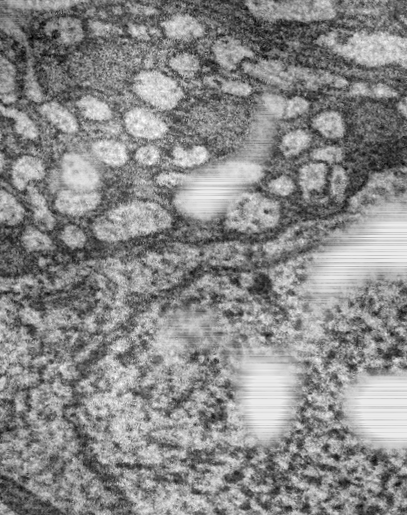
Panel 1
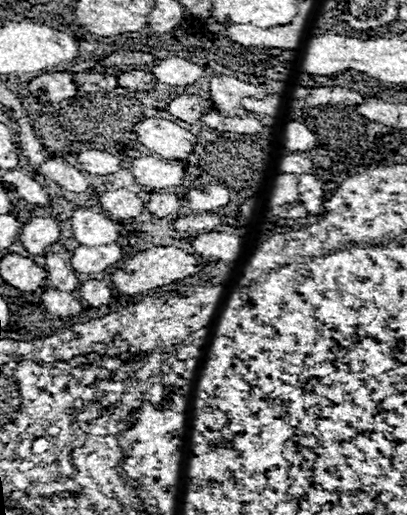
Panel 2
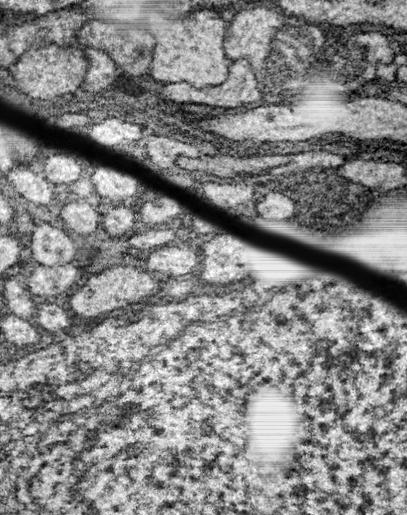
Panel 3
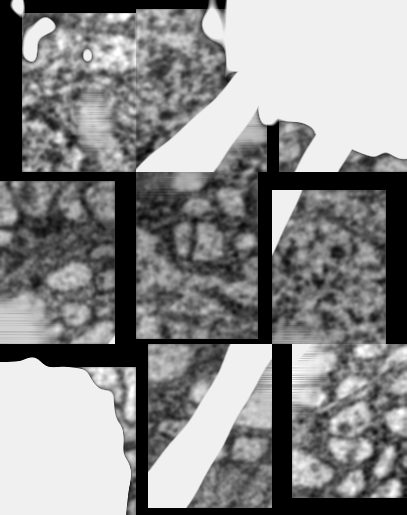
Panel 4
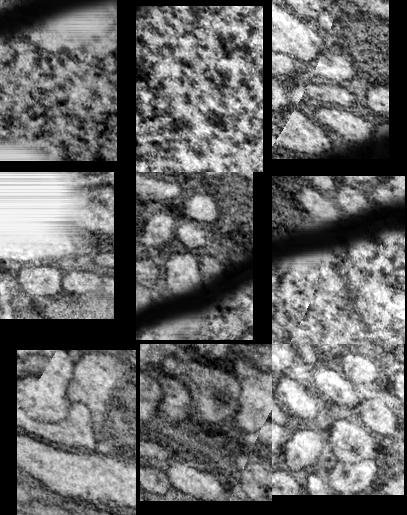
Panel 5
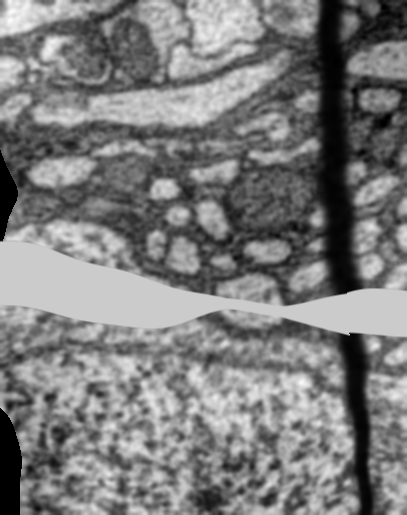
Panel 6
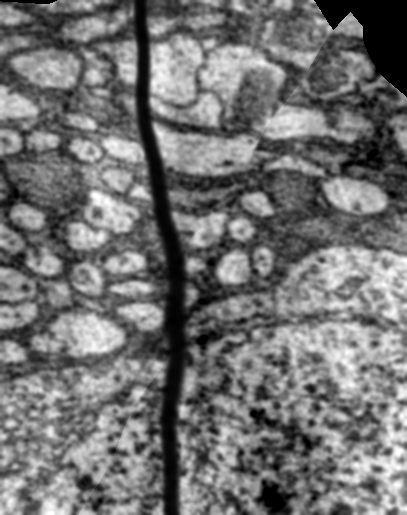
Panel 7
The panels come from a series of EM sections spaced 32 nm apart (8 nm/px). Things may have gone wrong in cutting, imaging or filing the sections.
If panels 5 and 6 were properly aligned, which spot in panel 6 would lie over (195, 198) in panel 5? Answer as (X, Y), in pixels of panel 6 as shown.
(173, 179)

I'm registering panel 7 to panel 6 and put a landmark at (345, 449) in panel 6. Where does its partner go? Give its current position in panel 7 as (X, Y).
(90, 458)

